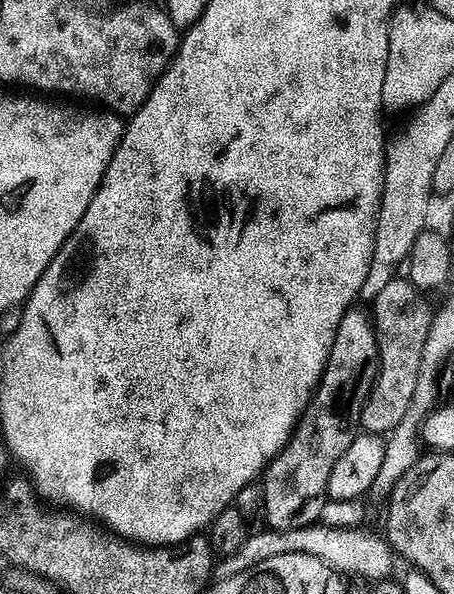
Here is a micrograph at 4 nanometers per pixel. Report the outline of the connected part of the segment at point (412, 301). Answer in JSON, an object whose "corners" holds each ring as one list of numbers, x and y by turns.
{"corners":[[396,278,389,282,389,286,385,286,385,290,381,290,381,294,377,294,377,298,370,305,369,315,375,325,379,351,379,372,359,415,359,423,364,432,389,434,399,425,401,418,405,418,413,402,413,390,417,390,417,374,421,370,421,350,425,350,425,334,429,334,433,315,432,307,427,306,426,300,428,299,424,293,416,290,410,280]]}

